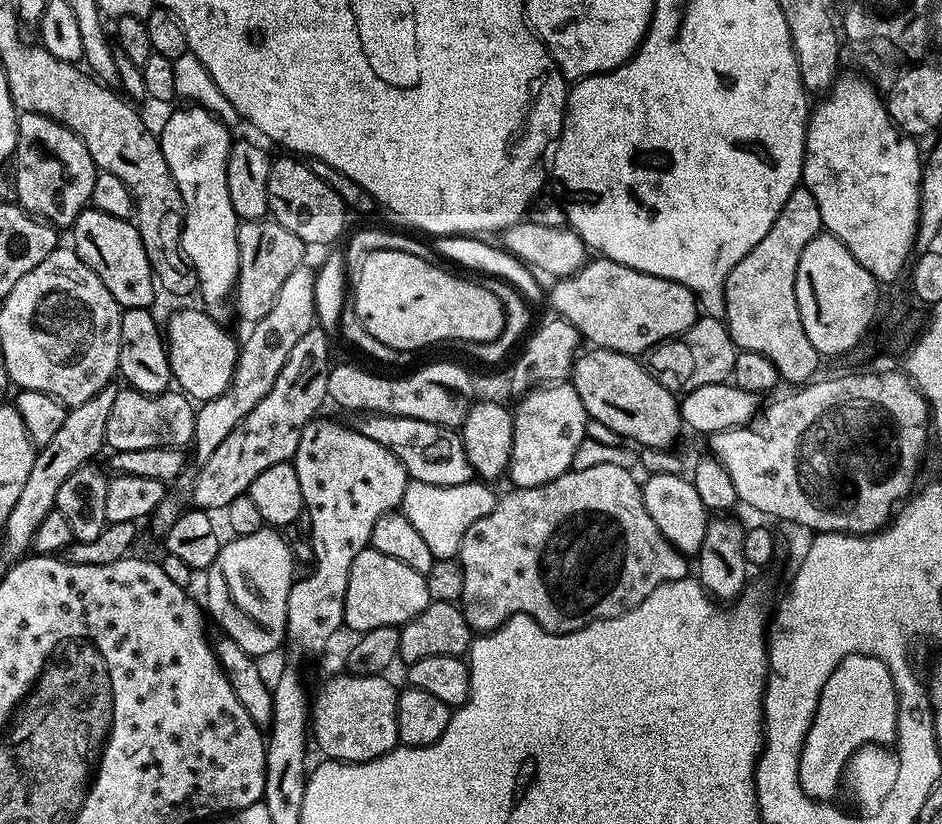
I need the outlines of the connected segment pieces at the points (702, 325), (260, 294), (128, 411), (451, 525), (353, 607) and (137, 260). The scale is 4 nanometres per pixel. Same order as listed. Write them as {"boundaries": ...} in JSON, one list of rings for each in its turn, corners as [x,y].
{"boundaries":[[[[712,314],[701,315],[683,336],[674,336],[649,348],[642,356],[644,369],[674,394],[683,394],[698,386],[725,383],[731,377],[738,349],[728,332],[727,323],[718,319]]],[[[245,220],[238,230],[238,278],[234,293],[234,308],[247,322],[261,320],[270,314],[270,306],[274,306],[274,298],[282,290],[282,282],[294,274],[294,270],[305,263],[306,245],[298,238],[298,234],[290,234],[286,226],[277,220]]],[[[124,386],[119,389],[111,407],[109,420],[106,422],[104,443],[112,452],[150,450],[158,446],[184,448],[192,444],[195,421],[196,408],[193,401],[179,390],[147,396]]],[[[412,480],[406,486],[402,511],[406,518],[410,518],[414,530],[422,534],[433,557],[452,558],[459,553],[466,530],[470,530],[470,526],[474,526],[478,518],[486,518],[486,514],[496,508],[497,493],[492,493],[488,488],[491,487],[484,482],[462,486],[430,486],[426,482]]],[[[371,546],[363,548],[354,558],[354,566],[350,566],[350,578],[346,586],[346,598],[344,599],[343,627],[349,628],[352,634],[378,630],[378,626],[403,626],[412,620],[430,603],[428,599],[428,587],[422,574],[418,570],[410,570],[406,562],[398,558],[390,558],[390,554],[382,554]]],[[[91,206],[83,208],[70,229],[76,257],[81,260],[110,290],[110,294],[120,303],[121,309],[153,307],[158,293],[158,281],[152,270],[152,263],[146,254],[146,246],[142,246],[140,231],[132,220],[114,218],[114,214],[106,214]]]]}

